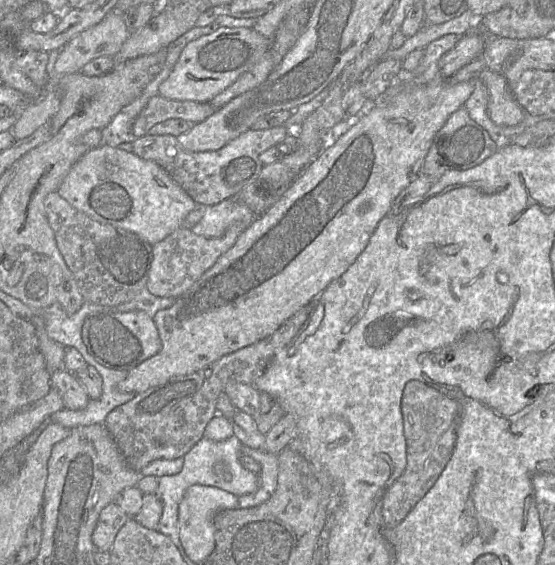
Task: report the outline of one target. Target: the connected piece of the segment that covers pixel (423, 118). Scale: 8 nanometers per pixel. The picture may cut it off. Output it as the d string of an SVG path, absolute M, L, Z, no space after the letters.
M447 34L427 45L424 48L424 55L420 60L419 65L413 71L405 72L401 69L397 79L379 97L379 99L374 103L370 103L364 113L338 133L335 139L332 140L320 155L302 172L281 198L263 215L257 216L256 219L238 236L235 244L220 256L211 268L204 272L203 275L186 292L177 297L172 306L159 310L155 314L152 319L157 327L162 343L161 350L131 369L128 372L127 377L118 384L119 391L133 392L136 394L142 393L150 388L165 383L171 377L188 375L203 369L226 354L252 345L270 336L298 310L306 307L314 296L322 292L331 282L341 277L341 275L363 252L379 221L388 213L396 197L419 173L421 173L424 159L436 133L443 127L446 120L453 112L465 105L466 101L470 98L475 89L475 79L452 84L448 81L448 78L444 78L442 76L439 70L438 63L440 58L452 49L460 38L461 36L457 34Z

